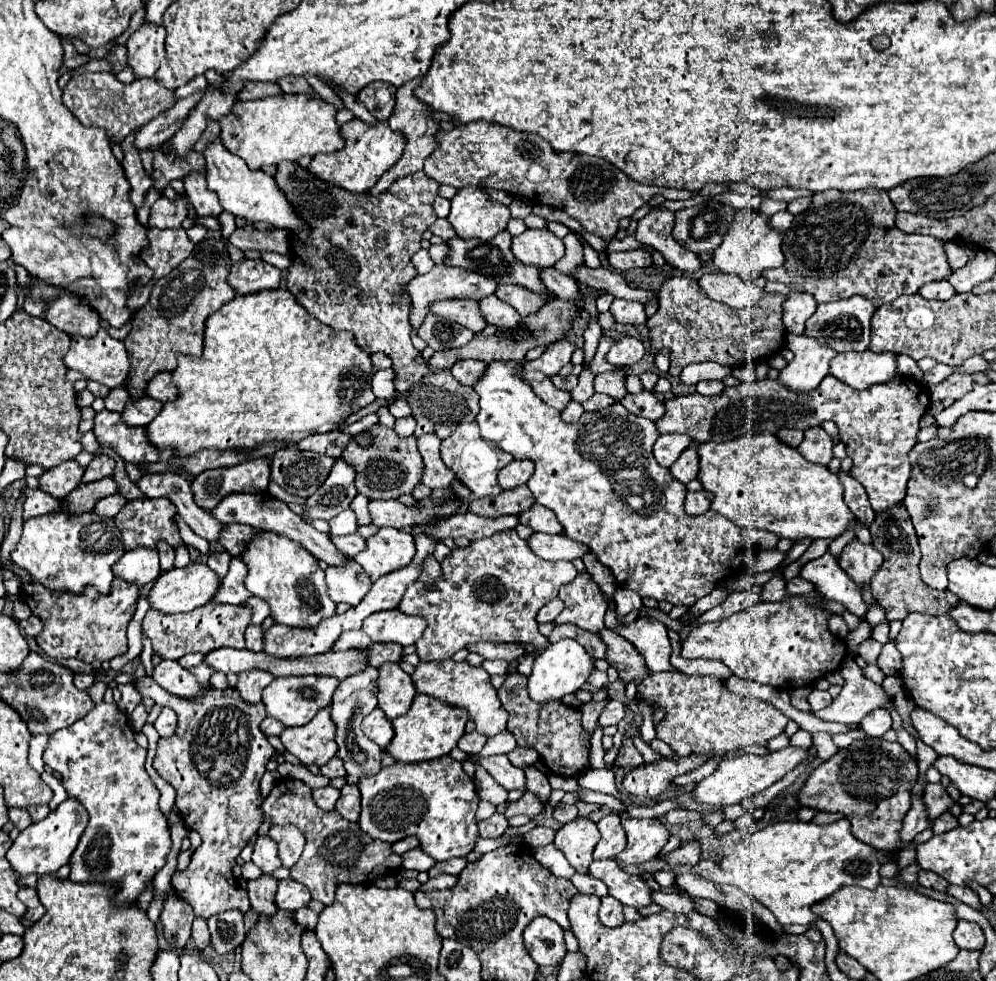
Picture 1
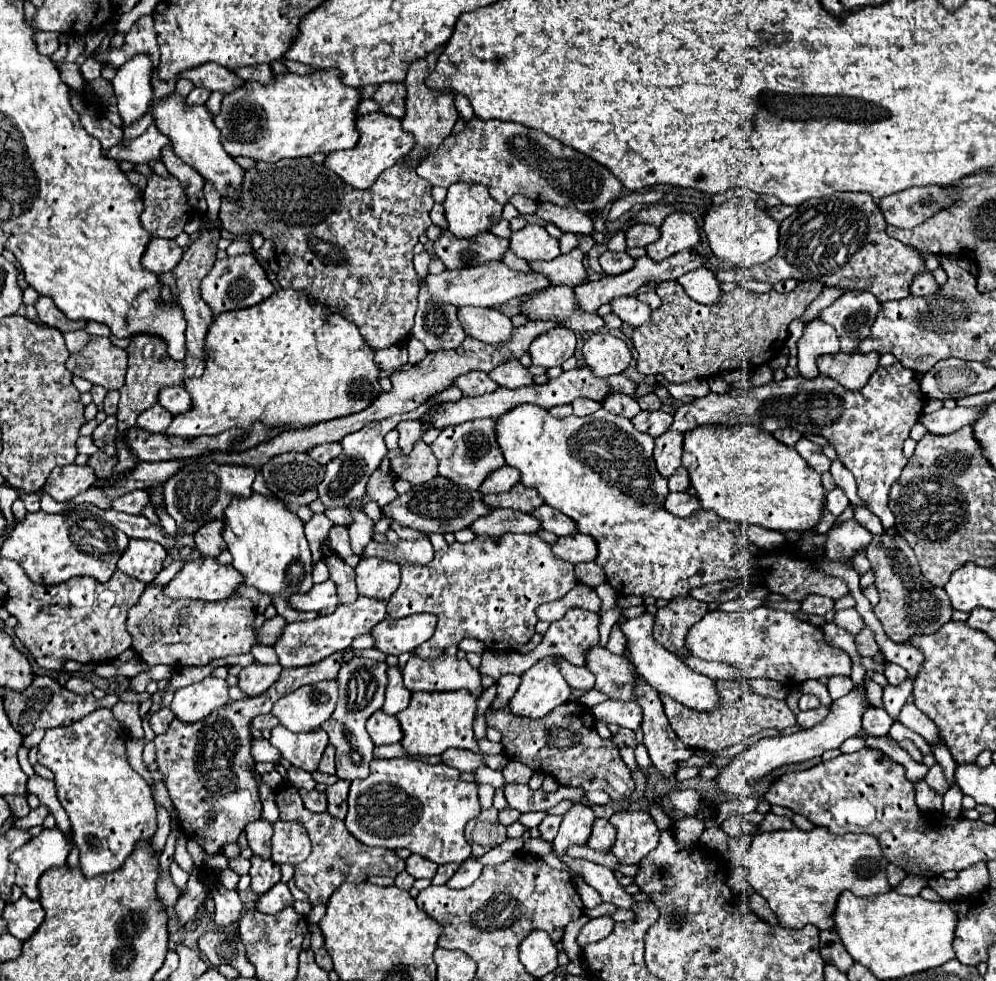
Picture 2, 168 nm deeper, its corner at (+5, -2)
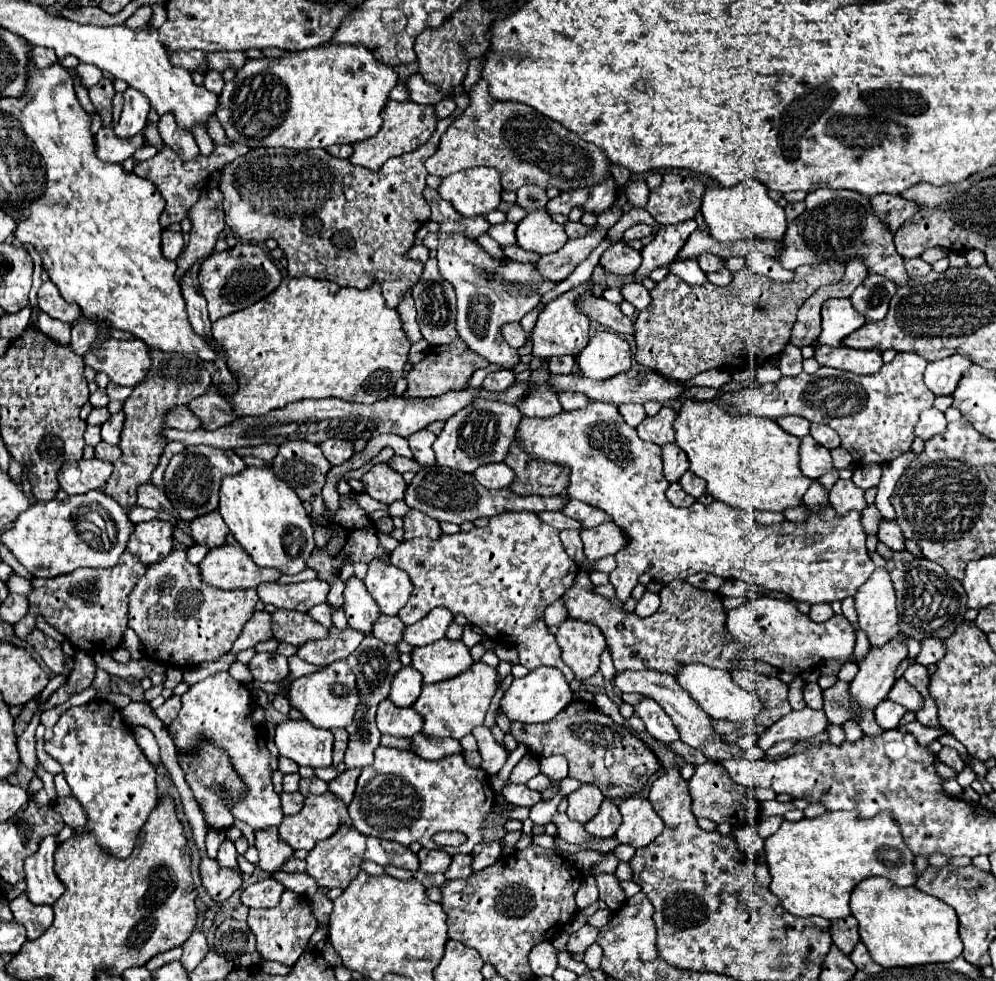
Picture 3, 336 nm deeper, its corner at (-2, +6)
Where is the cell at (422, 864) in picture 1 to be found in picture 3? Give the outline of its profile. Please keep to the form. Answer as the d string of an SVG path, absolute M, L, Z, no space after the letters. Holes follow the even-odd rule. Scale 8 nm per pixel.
M422 848L418 852L420 858L420 870L426 874L434 874L434 872L446 872L446 868L452 862L452 856L444 850L426 850Z

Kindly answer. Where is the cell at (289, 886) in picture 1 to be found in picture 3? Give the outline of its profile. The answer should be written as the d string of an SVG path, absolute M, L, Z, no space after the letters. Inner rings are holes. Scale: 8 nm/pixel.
M266 878L246 886L240 900L248 908L272 908L280 904L280 896L284 894L284 890L284 884L274 878Z

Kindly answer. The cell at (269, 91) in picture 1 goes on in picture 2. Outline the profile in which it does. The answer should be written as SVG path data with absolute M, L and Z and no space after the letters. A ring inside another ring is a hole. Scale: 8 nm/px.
M211 62L181 72L181 78L189 78L195 86L207 88L211 92L219 90L223 94L229 94L237 86L243 84L243 80L237 80L237 76L233 76L227 68L223 68L219 64L211 64Z

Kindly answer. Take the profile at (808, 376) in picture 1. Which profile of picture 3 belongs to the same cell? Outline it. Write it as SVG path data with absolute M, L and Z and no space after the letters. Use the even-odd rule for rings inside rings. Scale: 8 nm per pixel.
M830 298L822 306L822 332L816 338L816 344L838 344L844 346L844 338L850 336L864 324L848 298Z

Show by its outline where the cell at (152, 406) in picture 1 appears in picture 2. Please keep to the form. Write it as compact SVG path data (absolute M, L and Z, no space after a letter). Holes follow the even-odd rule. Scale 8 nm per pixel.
M153 404L153 408L145 410L139 418L137 418L137 426L147 430L147 432L165 432L171 424L173 416L161 406L161 404Z

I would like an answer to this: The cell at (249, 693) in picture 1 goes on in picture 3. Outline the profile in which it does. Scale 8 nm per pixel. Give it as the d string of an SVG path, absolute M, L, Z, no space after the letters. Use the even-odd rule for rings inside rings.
M260 652L248 664L256 682L282 682L288 678L288 662L276 652Z

